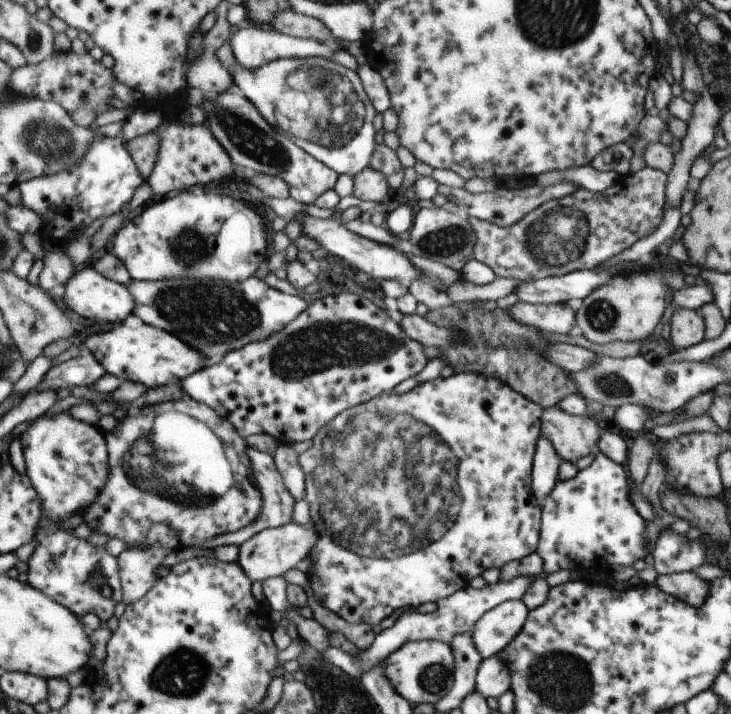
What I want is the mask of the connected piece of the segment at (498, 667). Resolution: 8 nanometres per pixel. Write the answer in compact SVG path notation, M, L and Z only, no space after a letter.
M497 655L481 659L475 673L474 690L484 698L499 698L509 689L509 670Z

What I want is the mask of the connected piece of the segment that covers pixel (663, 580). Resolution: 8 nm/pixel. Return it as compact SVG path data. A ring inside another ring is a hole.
M693 571L686 573L658 574L653 583L665 594L670 594L675 598L699 608L708 596L708 590L712 586L706 580L695 576Z

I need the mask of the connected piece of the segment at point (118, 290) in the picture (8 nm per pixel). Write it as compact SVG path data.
M92 264L80 268L64 287L65 294L61 301L62 305L83 316L83 318L104 320L116 326L120 322L122 323L125 318L129 318L137 306L128 286L120 282L113 282L113 279L105 278L105 275L99 274Z

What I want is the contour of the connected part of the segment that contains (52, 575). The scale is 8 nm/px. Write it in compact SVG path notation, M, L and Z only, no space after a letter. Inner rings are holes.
M65 410L57 416L43 416L31 423L29 428L19 436L23 445L23 455L25 458L25 472L29 474L33 488L37 490L41 498L41 524L39 532L35 534L35 540L39 542L34 553L28 560L28 584L39 588L41 592L49 595L55 602L66 606L73 614L85 616L89 612L94 613L100 620L107 622L115 614L115 606L123 601L124 590L122 589L122 578L120 574L120 561L118 557L111 556L105 548L93 546L89 540L79 539L72 530L61 528L65 520L69 520L75 514L84 512L105 489L111 470L109 468L109 449L107 446L106 433L96 424L88 424L81 420L76 420L71 416L69 410ZM101 572L105 576L105 582L113 590L111 595L107 595L101 588L93 584L93 574Z

